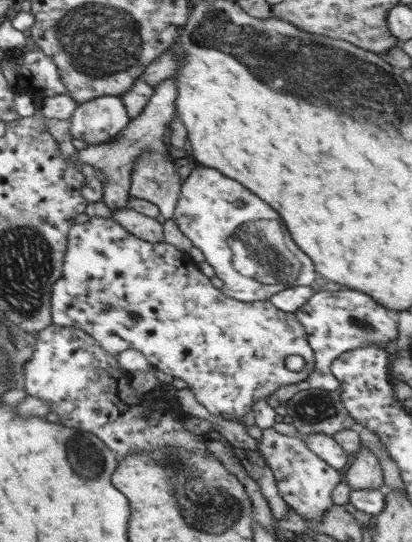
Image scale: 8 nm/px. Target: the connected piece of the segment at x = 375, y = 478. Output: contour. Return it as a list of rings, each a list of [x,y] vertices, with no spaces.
[[[361,445],[356,460],[343,471],[344,478],[353,490],[385,489],[384,475],[376,454],[366,445]]]

